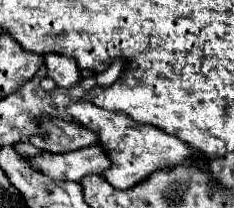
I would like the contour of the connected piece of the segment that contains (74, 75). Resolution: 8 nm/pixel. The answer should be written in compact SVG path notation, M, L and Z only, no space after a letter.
M46 54L44 62L48 68L48 76L54 78L60 88L74 88L82 78L74 58L68 58L62 54Z

